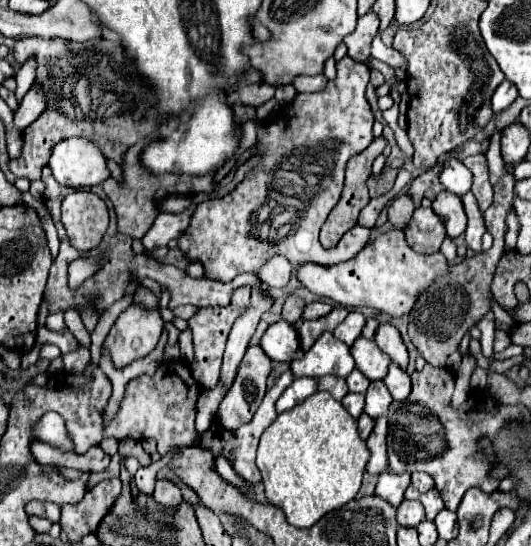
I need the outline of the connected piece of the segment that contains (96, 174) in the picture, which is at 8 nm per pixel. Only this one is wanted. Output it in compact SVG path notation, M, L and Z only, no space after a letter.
M86 139L60 141L50 157L50 167L60 185L74 189L94 187L110 177L104 153Z

